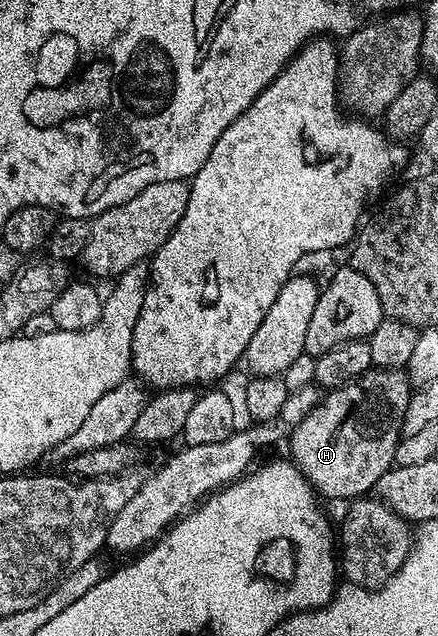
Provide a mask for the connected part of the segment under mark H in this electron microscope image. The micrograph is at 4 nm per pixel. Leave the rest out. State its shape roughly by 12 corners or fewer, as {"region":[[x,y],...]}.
{"region":[[401,370],[332,389],[288,437],[314,489],[352,502],[394,467]]}

